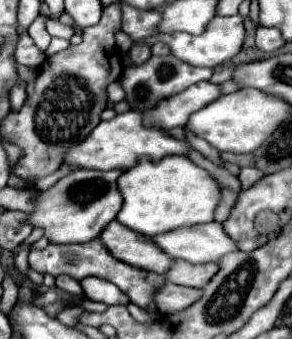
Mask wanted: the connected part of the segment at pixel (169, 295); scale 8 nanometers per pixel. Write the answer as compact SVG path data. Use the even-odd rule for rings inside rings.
M166 285L160 289L156 295L156 303L160 313L178 313L192 303L196 303L202 297L202 289L192 289L192 287L182 287L182 285Z

